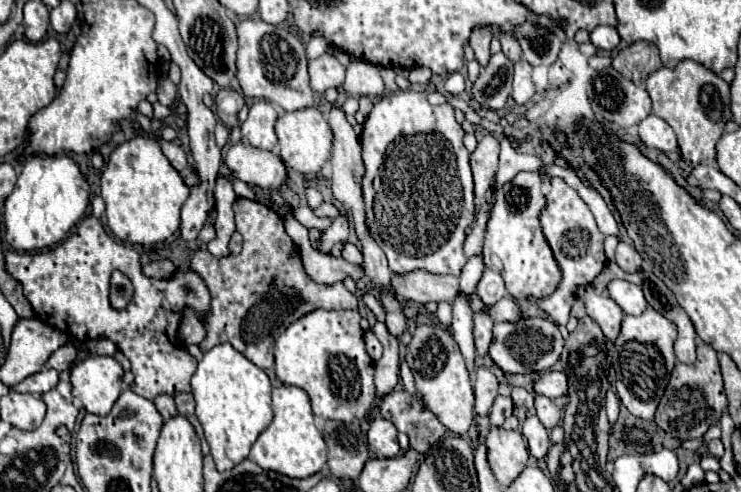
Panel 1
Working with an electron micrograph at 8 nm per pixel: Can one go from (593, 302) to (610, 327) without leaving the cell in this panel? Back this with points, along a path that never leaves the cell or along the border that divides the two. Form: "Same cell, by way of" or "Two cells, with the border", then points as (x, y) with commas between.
Same cell, by way of (605, 315)

